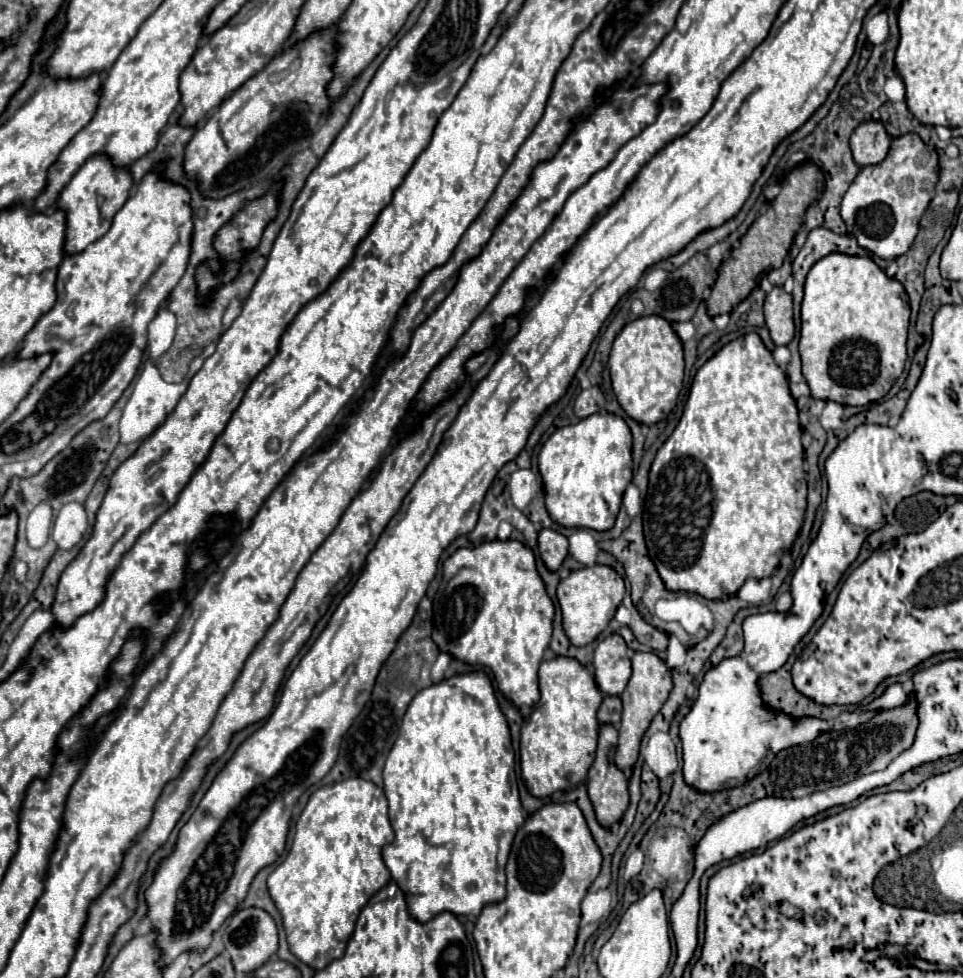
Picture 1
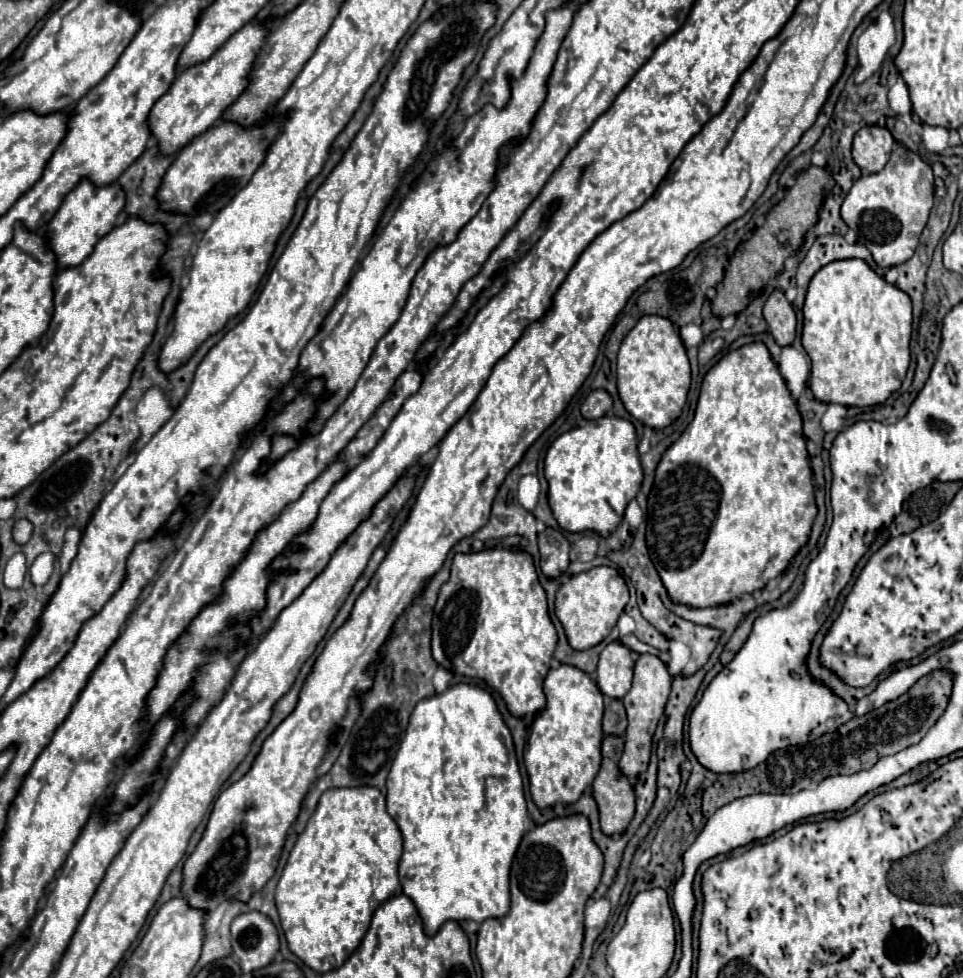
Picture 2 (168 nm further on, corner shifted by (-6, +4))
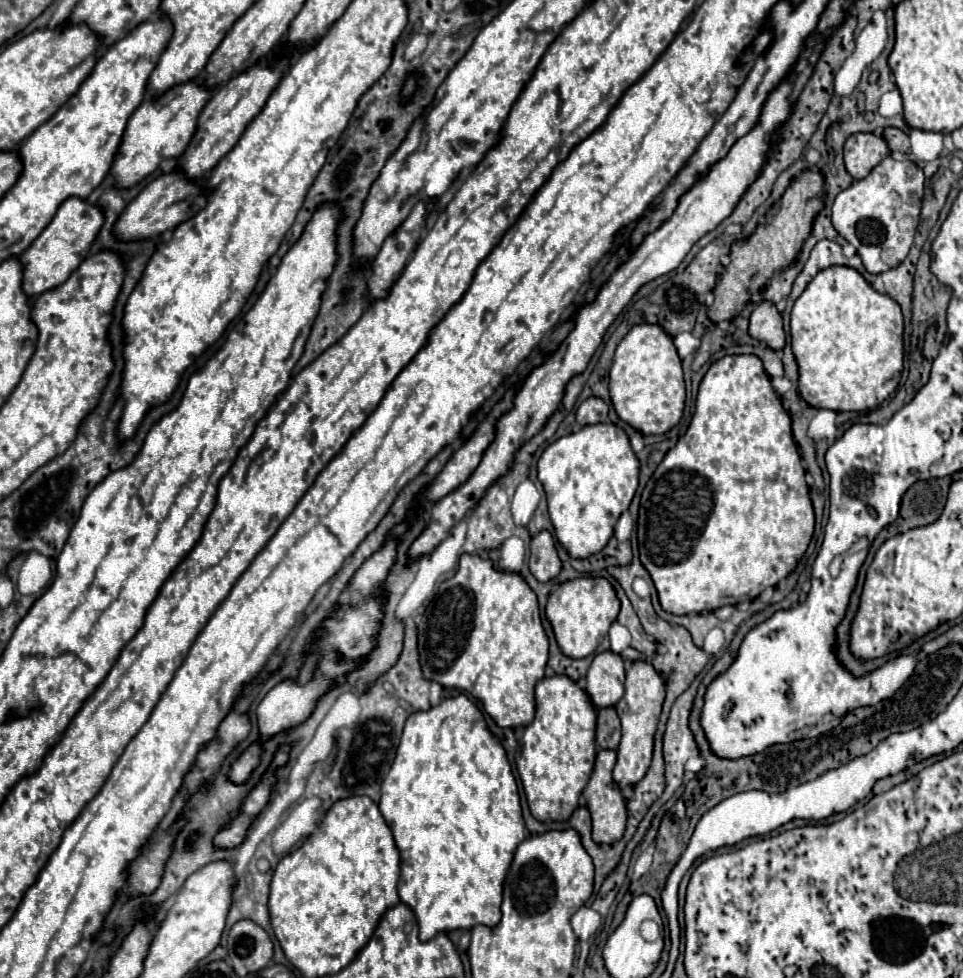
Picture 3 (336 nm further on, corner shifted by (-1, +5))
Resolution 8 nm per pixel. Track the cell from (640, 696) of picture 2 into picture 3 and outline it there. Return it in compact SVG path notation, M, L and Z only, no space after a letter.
M634 661L626 671L626 693L616 705L622 721L622 741L618 747L618 761L614 765L614 781L620 789L634 787L648 771L654 749L654 733L664 703L664 681L660 673L646 661Z

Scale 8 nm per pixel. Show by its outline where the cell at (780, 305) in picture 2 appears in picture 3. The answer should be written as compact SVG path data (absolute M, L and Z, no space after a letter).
M764 301L752 311L748 333L752 339L768 345L770 349L782 349L784 347L786 335L784 335L784 327L782 327L782 317L776 311L774 303Z

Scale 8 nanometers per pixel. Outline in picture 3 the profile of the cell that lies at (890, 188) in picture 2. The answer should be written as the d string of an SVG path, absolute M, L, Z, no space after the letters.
M892 157L880 161L868 177L854 181L848 189L838 193L832 205L832 225L848 243L858 249L868 273L884 273L898 267L906 259L918 227L922 193L922 169L910 159L896 161Z

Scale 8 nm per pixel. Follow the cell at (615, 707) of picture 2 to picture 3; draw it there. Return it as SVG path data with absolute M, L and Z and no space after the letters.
M614 707L598 711L596 725L596 745L598 749L618 749L620 743L620 719Z

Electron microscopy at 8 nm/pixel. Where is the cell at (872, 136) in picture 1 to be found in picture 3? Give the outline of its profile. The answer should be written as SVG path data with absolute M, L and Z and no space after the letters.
M854 133L844 145L844 163L854 179L864 179L888 155L886 141L874 133Z

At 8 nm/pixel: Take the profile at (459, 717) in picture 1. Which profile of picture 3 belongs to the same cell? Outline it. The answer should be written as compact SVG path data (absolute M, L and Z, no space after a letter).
M466 695L444 699L436 707L408 717L392 769L382 781L378 807L400 851L402 881L398 881L398 895L414 911L422 941L430 941L438 933L472 929L474 925L498 925L504 877L516 847L526 839L526 827L506 751L488 731L480 709Z

